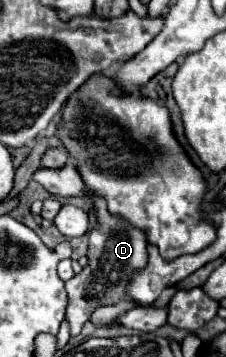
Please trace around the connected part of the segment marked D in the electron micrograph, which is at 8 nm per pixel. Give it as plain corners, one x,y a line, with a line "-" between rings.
94,198
96,226
90,230
90,246
88,246
88,266
82,268
72,280
66,282
68,306
66,320
70,324
70,336
78,336
84,322
90,320
92,312
100,306
116,304
124,298
128,278
134,270
146,264
146,234
144,230
132,226
122,216
114,216
106,208
104,198

